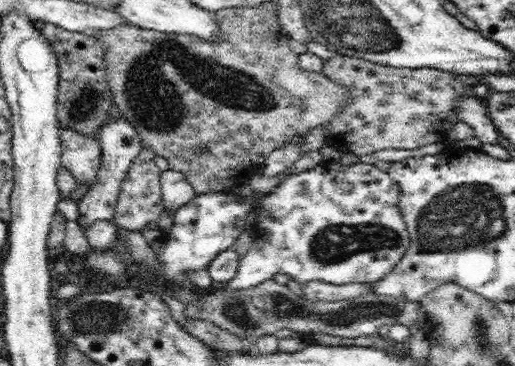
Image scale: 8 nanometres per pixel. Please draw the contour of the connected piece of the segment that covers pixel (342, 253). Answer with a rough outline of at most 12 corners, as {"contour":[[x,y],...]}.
{"contour":[[321,162],[256,208],[220,291],[374,283],[410,247],[397,183]]}

